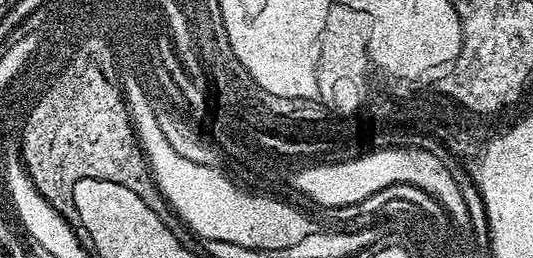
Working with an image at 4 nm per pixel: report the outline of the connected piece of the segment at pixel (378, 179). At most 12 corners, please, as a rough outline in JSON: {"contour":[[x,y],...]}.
{"contour":[[418,147],[371,149],[307,171],[300,196],[345,209],[411,179],[468,220],[450,166]]}

